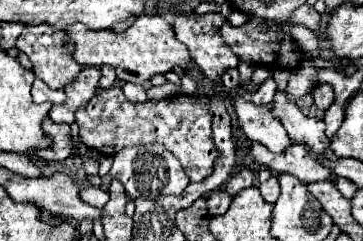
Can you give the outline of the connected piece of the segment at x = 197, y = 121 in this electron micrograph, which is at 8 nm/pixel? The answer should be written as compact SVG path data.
M111 86L97 92L87 102L87 106L81 106L75 112L75 122L79 124L81 142L87 148L95 148L103 156L113 156L123 148L161 144L177 156L191 182L201 182L213 172L215 144L211 138L211 114L207 110L207 100L201 88L195 94L133 104L125 100L119 86Z

